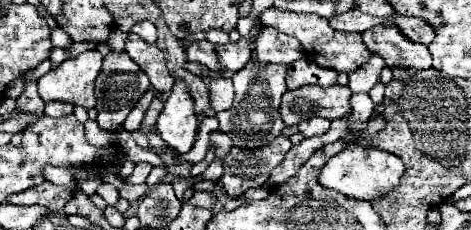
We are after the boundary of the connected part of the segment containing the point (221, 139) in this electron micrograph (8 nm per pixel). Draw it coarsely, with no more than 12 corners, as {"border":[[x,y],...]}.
{"border":[[223,131],[209,135],[215,159],[225,159],[233,143]]}

